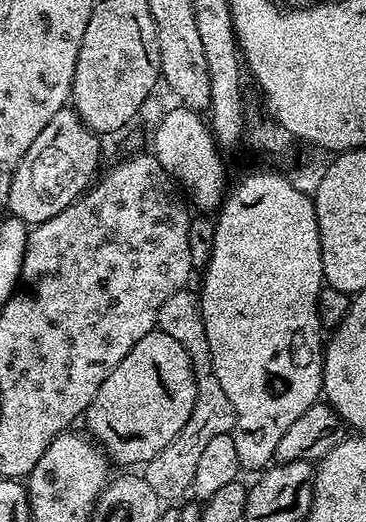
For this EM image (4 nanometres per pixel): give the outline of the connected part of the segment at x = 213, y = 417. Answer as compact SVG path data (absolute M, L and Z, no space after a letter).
M185 287L174 291L174 295L170 295L170 299L166 299L166 303L162 303L162 307L156 316L158 328L166 335L171 335L172 338L178 339L178 343L182 343L182 347L186 347L186 355L190 355L190 363L192 364L194 379L196 380L194 411L190 411L190 419L186 419L186 427L182 427L182 431L178 431L178 435L174 435L174 439L170 443L166 443L166 447L162 447L162 451L158 451L158 455L154 455L154 459L145 461L142 466L142 476L146 483L150 485L151 490L158 495L158 499L162 503L183 502L193 492L195 472L200 462L202 451L218 435L231 434L234 427L234 419L236 418L230 398L226 396L226 391L222 391L222 383L218 383L218 375L214 375L214 367L210 359L210 343L206 343L206 327L202 323L200 298L193 290L192 293L190 290L191 288Z

